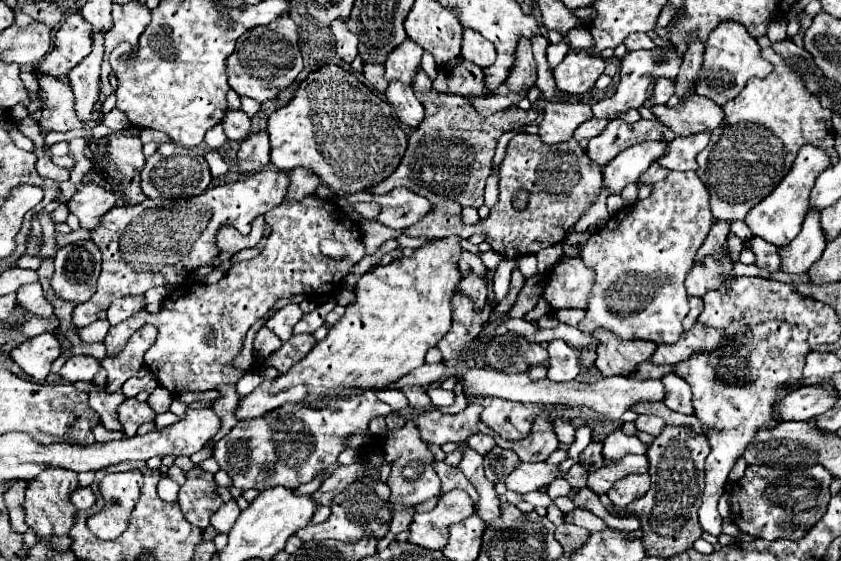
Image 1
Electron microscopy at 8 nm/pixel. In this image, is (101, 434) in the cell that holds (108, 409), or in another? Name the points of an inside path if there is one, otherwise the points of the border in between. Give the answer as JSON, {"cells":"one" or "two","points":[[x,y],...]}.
{"cells":"two","points":[[100,422],[102,423],[102,426],[106,428],[106,430],[124,433]]}

